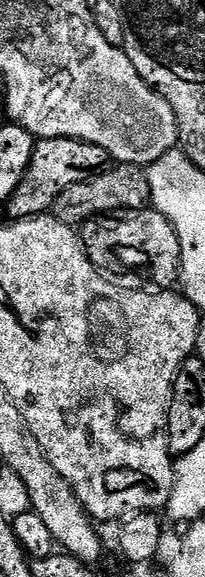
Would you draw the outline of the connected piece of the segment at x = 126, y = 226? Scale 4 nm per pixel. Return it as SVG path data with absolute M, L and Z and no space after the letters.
M141 210L131 214L120 214L115 218L100 218L95 221L96 233L86 244L86 251L92 263L101 270L111 270L116 263L123 265L133 273L148 271L149 278L157 281L171 281L177 283L180 275L180 243L174 226L161 212L155 210Z

